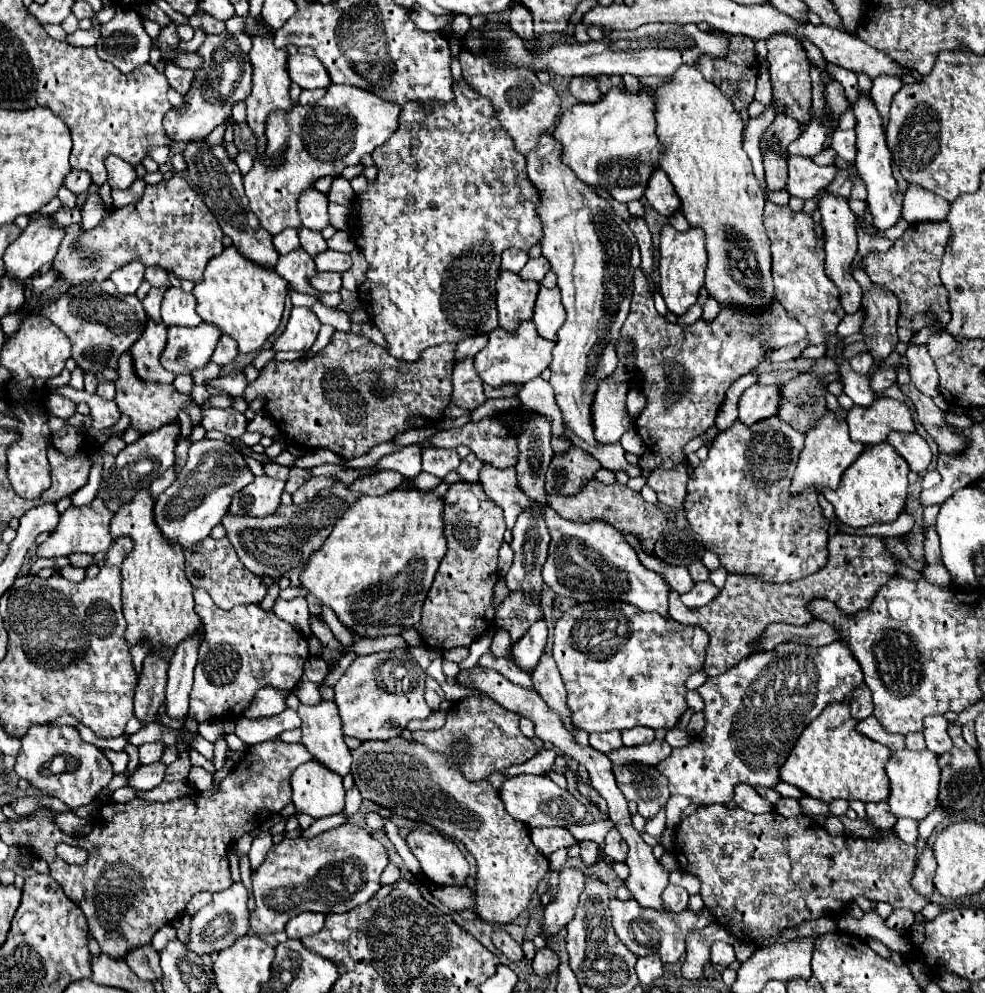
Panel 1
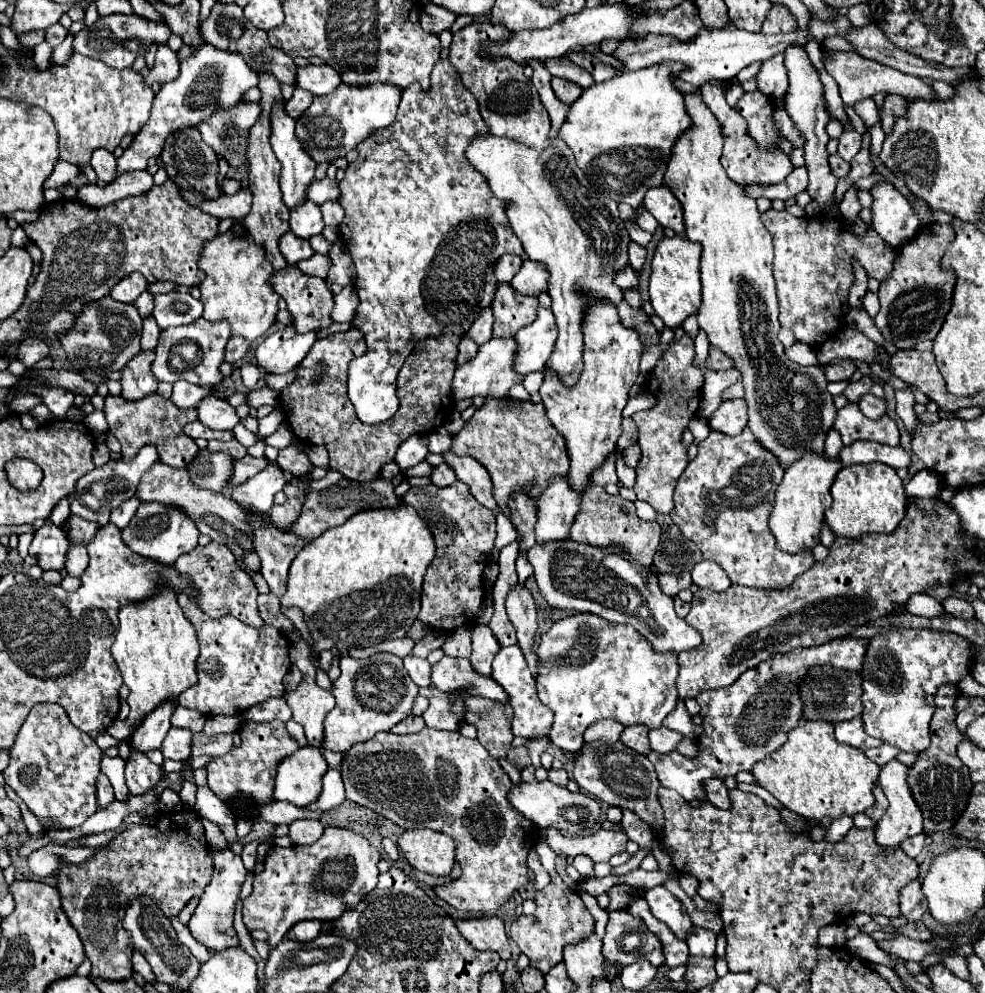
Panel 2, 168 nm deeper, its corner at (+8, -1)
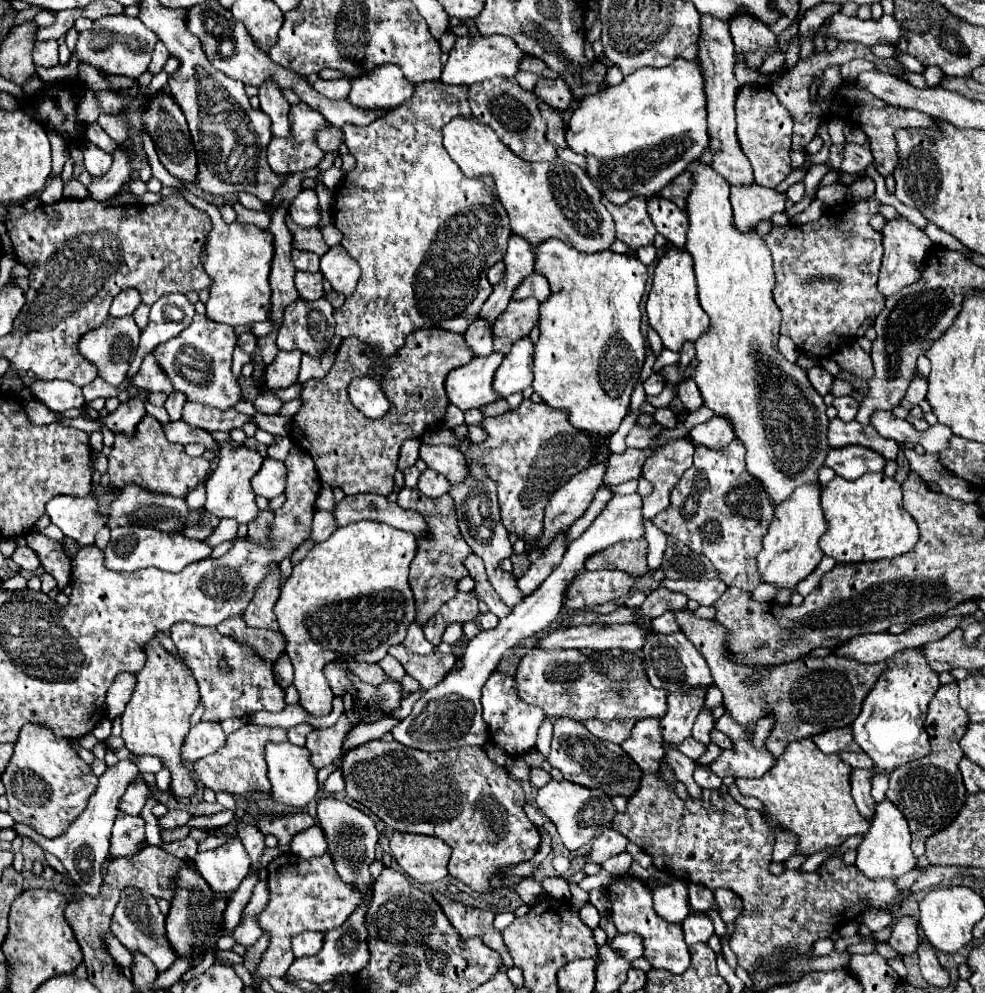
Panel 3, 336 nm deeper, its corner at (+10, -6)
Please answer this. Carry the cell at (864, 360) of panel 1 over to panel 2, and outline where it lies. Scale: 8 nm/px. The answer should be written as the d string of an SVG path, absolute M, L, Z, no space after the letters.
M842 361L842 363L830 363L824 367L826 379L828 381L848 381L850 375L856 371L852 361Z

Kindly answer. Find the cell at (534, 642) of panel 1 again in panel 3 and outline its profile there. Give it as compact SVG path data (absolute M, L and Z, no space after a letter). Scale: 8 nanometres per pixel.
M494 672L482 688L482 708L484 720L492 732L492 742L506 750L510 756L520 756L536 746L536 736L540 724L546 720L546 714L538 706L530 706L518 696L518 682L514 676L504 672Z

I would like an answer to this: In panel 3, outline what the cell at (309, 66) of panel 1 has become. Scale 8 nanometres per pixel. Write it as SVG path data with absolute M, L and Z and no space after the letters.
M318 78L314 82L314 88L326 96L326 98L332 98L332 100L342 100L348 96L350 92L350 80L348 78L336 78L336 80L322 80Z

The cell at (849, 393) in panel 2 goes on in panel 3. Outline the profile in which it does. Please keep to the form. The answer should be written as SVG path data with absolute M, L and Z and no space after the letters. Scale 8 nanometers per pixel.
M842 396L842 398L836 398L834 400L834 408L838 410L838 418L840 420L854 420L856 414L858 414L858 400L854 396Z

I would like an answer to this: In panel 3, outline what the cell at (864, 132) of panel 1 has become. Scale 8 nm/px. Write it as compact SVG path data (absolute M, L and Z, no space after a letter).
M896 216L886 222L884 230L884 258L882 258L882 268L880 268L880 280L878 280L878 290L884 296L890 296L904 288L906 284L912 284L920 276L920 268L930 254L932 242L926 236L924 230L914 226L906 216Z

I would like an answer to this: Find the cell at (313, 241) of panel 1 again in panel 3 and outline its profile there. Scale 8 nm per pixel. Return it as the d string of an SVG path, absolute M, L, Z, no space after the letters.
M302 190L288 208L290 218L302 228L320 226L320 206L314 190Z

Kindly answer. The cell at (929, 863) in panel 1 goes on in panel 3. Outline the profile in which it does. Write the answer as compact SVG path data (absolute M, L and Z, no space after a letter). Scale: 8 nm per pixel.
M902 916L892 926L892 936L888 944L902 956L912 954L918 948L918 920L916 916Z

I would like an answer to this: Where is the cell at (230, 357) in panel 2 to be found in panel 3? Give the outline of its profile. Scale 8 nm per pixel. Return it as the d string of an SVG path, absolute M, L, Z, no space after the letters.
M248 332L240 334L240 336L238 336L238 346L240 346L246 354L252 354L254 348L256 348L256 336L254 336L254 334L248 334Z

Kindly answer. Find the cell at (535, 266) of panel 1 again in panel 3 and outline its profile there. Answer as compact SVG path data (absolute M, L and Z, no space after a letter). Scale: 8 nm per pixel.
M530 274L526 280L522 280L522 284L518 284L518 288L514 290L514 300L524 300L528 296L534 296L536 300L544 302L550 296L550 284L542 274Z

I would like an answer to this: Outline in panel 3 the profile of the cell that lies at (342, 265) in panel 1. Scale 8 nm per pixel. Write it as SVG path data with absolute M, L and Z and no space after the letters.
M296 272L296 288L298 294L306 300L316 300L318 296L324 294L324 276L322 272Z

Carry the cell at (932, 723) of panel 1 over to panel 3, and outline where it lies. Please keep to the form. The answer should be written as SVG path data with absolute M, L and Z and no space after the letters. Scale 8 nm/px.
M880 772L874 776L872 780L872 794L876 802L882 802L886 798L886 788L888 788L888 780L890 780L892 772Z

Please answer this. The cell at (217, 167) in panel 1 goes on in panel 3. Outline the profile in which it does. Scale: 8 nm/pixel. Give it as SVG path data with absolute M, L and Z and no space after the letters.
M158 92L150 100L150 106L148 106L146 114L142 114L142 122L146 124L146 130L148 130L150 138L154 140L158 158L164 164L164 168L172 176L176 176L178 180L182 180L184 184L196 184L196 176L198 176L198 156L194 152L192 136L190 136L186 118L182 114L182 108L168 94Z

